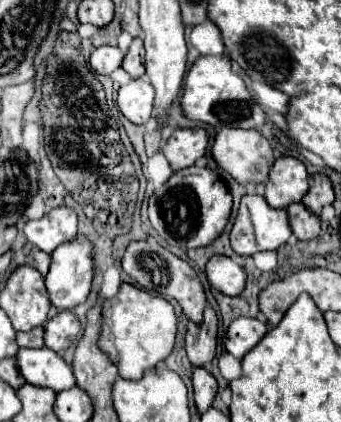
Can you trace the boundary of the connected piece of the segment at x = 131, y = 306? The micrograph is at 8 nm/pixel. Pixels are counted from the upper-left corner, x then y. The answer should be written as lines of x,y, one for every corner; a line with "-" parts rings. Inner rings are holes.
121,284
119,292
103,304
103,328
99,346
115,362
121,378
139,380
145,370
153,368
157,362
165,360
171,354
175,332
177,316
173,312
173,306
165,298
153,296
131,284

